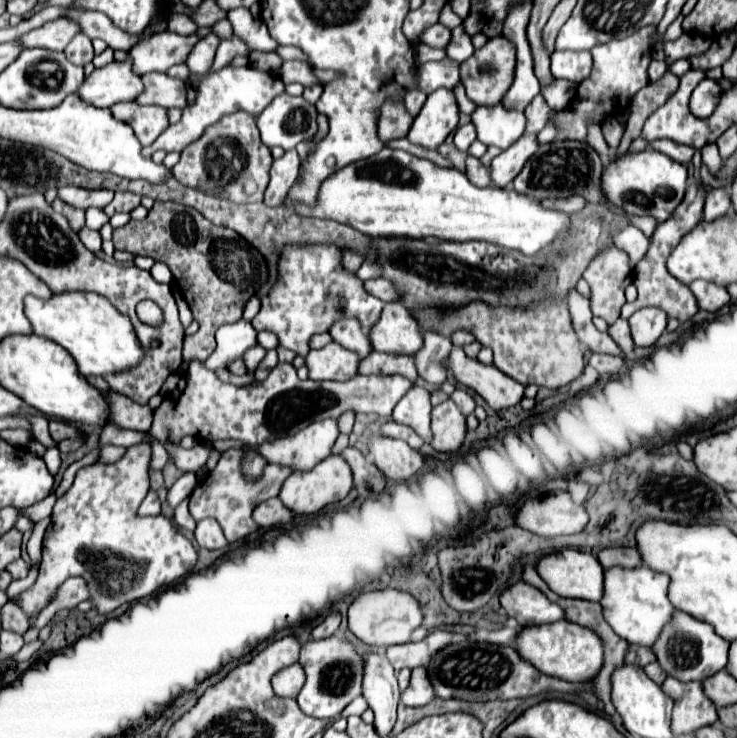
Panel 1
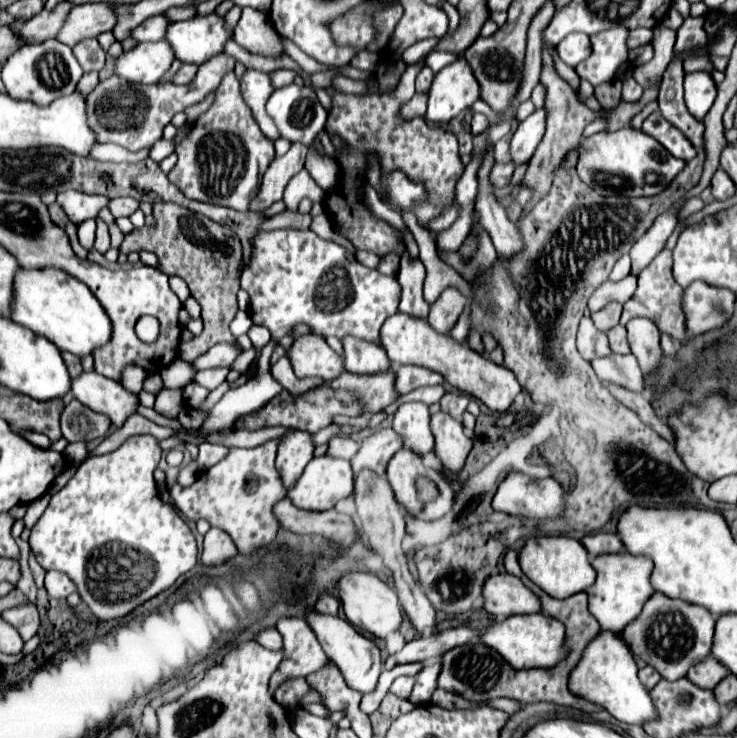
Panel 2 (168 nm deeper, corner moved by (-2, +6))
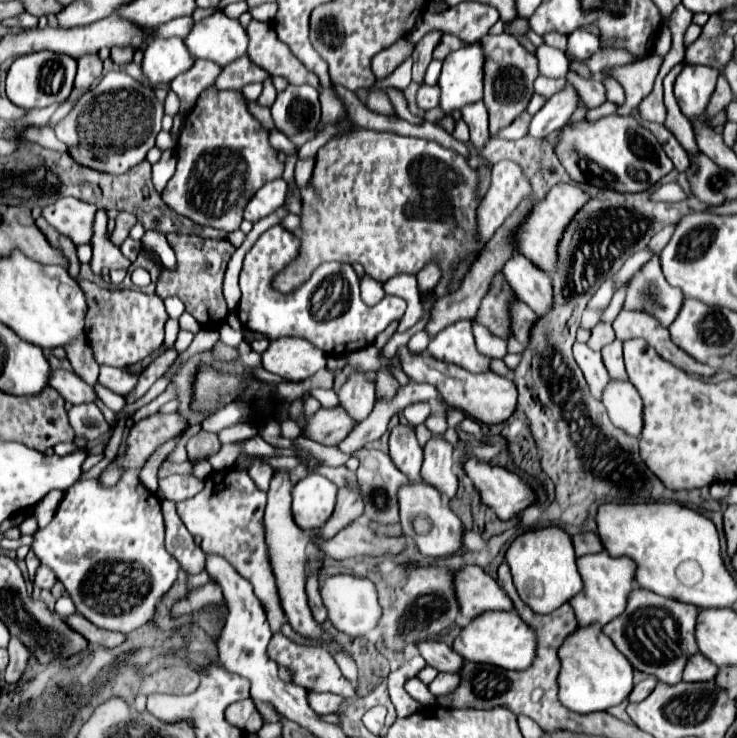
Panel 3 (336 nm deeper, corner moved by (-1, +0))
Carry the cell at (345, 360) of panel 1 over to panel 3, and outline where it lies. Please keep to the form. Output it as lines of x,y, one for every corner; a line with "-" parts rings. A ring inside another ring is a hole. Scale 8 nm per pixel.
277,338
263,352
265,370
301,382
327,366
327,354
305,338

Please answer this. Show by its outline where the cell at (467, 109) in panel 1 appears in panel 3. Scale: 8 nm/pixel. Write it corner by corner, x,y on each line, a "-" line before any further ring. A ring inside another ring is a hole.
523,112
523,116
518,117
510,126
501,129
497,134
497,138
507,140
517,140
527,134
532,116
527,112

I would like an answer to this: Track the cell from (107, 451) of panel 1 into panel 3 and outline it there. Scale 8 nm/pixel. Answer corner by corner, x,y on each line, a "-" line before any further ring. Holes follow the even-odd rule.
53,370
49,386
55,388
71,404
87,404
87,402
95,402
97,400
95,388
91,384
83,382
75,372

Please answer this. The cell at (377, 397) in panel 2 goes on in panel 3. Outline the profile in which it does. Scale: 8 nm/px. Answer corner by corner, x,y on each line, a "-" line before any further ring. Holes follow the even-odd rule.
341,406
319,408
319,412
309,418
303,434
325,446
337,446
357,424
359,422
353,416
347,416
347,410

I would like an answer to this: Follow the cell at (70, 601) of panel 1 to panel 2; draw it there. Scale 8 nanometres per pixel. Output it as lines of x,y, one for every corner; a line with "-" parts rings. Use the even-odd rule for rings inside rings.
56,570
46,572
46,582
44,584
46,584
46,590
52,598
66,598
68,594
76,592
74,582
66,574
56,572

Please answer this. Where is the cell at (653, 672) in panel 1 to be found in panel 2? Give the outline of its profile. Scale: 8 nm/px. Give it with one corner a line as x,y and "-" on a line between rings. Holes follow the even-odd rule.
644,666
640,672
638,672
638,676
640,676
640,682
650,690
650,688
654,688
660,680
662,680
662,676
652,668
652,666

